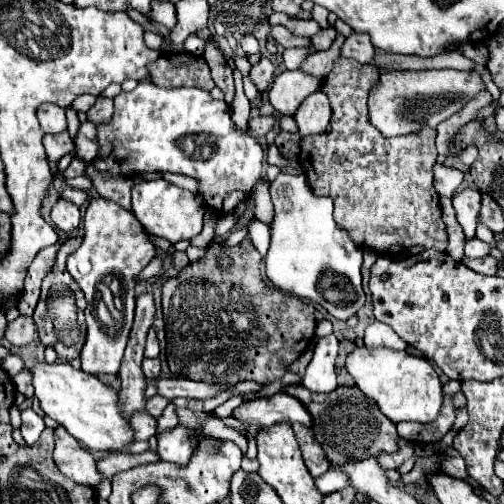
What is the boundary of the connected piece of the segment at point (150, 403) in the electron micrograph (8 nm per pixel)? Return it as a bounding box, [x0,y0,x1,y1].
[146,395,168,417]

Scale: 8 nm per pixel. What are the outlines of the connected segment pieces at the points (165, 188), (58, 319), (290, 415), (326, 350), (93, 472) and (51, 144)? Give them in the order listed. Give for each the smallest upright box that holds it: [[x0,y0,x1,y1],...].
[[132,179,206,243],[32,235,86,359],[234,393,312,427],[302,335,338,393],[54,427,104,487],[44,131,72,175]]

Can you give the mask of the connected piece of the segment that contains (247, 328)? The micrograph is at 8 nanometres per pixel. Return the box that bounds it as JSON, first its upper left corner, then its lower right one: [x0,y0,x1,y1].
[162,237,314,383]

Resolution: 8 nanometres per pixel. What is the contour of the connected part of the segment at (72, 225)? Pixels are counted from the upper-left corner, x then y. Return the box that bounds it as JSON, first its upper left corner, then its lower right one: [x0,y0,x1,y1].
[50,199,80,233]

